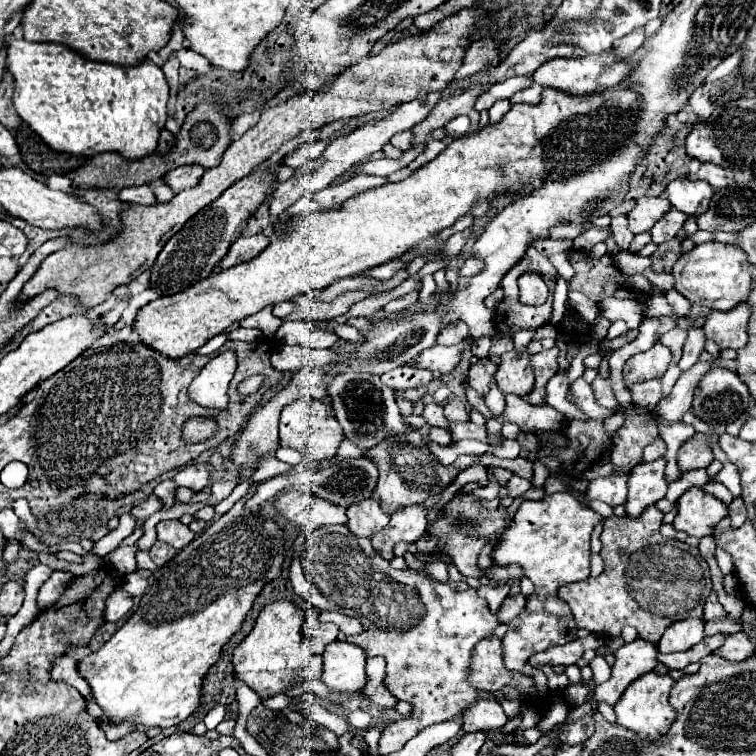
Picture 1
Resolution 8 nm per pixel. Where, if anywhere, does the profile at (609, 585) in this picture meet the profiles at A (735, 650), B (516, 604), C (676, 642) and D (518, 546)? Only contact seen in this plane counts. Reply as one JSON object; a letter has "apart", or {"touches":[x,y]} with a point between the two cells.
{"A":"apart","B":"apart","C":{"touches":[676,621]},"D":{"touches":[565,602]}}

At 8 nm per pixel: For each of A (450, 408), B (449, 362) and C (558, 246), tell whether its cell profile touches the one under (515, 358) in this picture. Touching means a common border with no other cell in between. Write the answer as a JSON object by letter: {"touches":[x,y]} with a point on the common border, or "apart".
{"A":"apart","B":"apart","C":"apart"}

